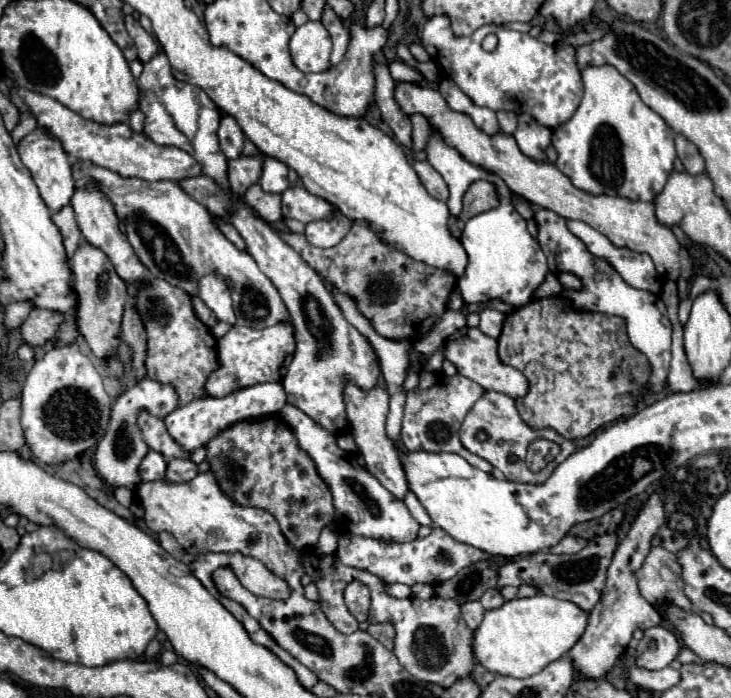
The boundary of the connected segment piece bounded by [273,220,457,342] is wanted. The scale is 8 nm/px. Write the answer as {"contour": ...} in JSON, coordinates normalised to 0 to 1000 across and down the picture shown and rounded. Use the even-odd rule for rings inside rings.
{"contour":[[[486,315],[477,335],[456,355],[434,355],[415,335],[387,332],[373,327],[390,350],[395,350],[436,395],[456,413],[483,427],[488,444],[508,461],[510,473],[532,487],[570,490],[611,444],[611,430],[625,413],[625,395],[611,387],[592,384],[581,375],[560,370],[546,355],[532,352],[505,324],[502,315]]]}

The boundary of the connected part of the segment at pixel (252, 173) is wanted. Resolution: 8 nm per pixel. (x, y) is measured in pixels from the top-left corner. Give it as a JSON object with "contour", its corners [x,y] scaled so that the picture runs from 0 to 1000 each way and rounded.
{"contour":[[[327,223],[324,229],[313,229],[313,244],[311,244],[311,255],[313,255],[313,266],[319,275],[324,275],[327,281],[335,278],[335,272],[346,264],[354,261],[357,255],[357,223]]]}

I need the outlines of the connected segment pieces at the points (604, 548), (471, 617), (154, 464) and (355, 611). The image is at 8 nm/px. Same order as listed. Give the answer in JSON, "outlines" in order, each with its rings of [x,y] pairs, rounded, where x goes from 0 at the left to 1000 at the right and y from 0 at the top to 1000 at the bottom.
{"outlines":[[[[844,762],[828,765],[828,768],[817,768],[811,774],[806,774],[806,779],[789,791],[789,794],[754,794],[754,791],[732,791],[724,797],[713,797],[705,799],[699,805],[691,805],[683,814],[683,842],[688,840],[713,840],[726,837],[740,842],[743,851],[759,851],[767,860],[778,860],[784,865],[789,865],[795,874],[808,877],[811,868],[819,862],[822,857],[822,845],[828,840],[828,828],[830,828],[830,814],[836,808],[839,791],[844,785]]],[[[642,862],[642,865],[631,865],[631,880],[633,880],[639,897],[644,903],[650,903],[658,894],[658,888],[661,888],[663,871],[655,862]]],[[[204,645],[204,650],[193,662],[193,685],[196,685],[196,691],[223,688],[226,685],[226,673],[228,673],[226,656],[218,648]]],[[[480,834],[472,842],[472,862],[483,883],[494,883],[491,888],[502,888],[505,877],[505,845],[494,834]]]]}

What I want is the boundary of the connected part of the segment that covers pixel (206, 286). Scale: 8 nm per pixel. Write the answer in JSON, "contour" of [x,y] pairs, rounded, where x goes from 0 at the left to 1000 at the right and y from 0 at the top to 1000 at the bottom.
{"contour":[[[280,393],[272,401],[272,427],[294,447],[302,461],[321,464],[321,450],[316,438],[316,418],[308,401],[297,393]]]}

